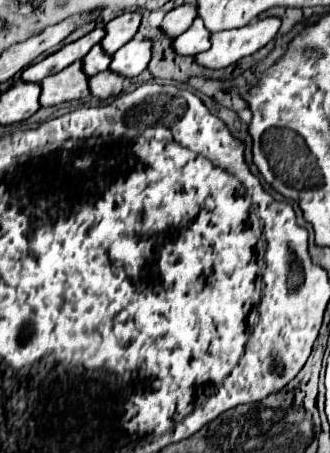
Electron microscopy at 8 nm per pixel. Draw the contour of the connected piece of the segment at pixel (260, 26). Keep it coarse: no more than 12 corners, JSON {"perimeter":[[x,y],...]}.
{"perimeter":[[268,16],[212,36],[198,54],[206,68],[226,68],[274,40],[280,18]]}

